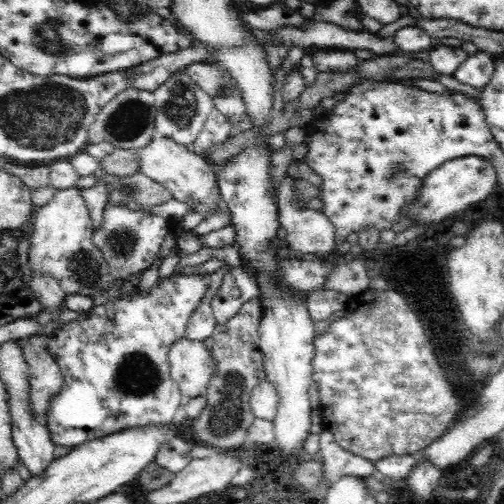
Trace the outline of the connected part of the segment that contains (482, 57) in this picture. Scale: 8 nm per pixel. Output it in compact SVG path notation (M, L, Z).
M479 51L469 56L463 64L460 64L452 76L462 84L483 89L490 82L493 75L494 56Z

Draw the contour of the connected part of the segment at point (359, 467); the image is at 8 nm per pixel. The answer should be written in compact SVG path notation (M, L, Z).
M323 428L316 430L320 435L320 449L317 456L322 462L324 479L332 483L338 482L342 476L366 477L374 472L374 462L344 450L338 445L331 432Z

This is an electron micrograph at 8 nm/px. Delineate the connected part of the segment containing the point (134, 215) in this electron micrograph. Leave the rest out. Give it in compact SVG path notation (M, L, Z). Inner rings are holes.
M123 204L106 205L103 210L102 225L93 231L92 240L110 267L110 277L128 280L132 274L142 274L153 264L166 234L173 225L173 222L159 215L134 211Z

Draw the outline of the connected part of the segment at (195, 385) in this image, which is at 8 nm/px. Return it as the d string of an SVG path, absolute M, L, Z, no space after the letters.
M180 338L169 349L169 369L184 400L202 396L215 373L211 351L202 341Z

